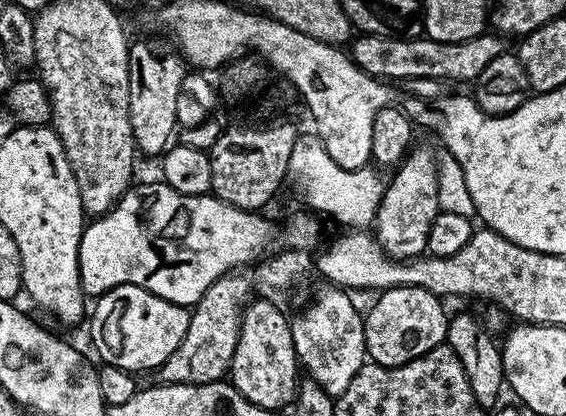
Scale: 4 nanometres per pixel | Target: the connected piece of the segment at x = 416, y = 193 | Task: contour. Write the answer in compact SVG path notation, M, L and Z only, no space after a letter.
M414 149L396 167L393 182L391 181L385 187L385 195L377 209L377 221L375 223L375 237L382 246L385 247L385 253L390 254L394 260L404 260L407 258L422 257L429 249L429 237L431 236L431 224L435 224L438 214L441 213L439 204L439 180L437 179L438 155L432 154L429 150Z

